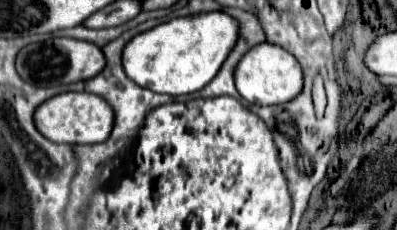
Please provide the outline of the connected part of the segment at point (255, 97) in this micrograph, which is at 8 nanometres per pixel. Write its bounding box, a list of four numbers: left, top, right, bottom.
[234,42,304,106]

